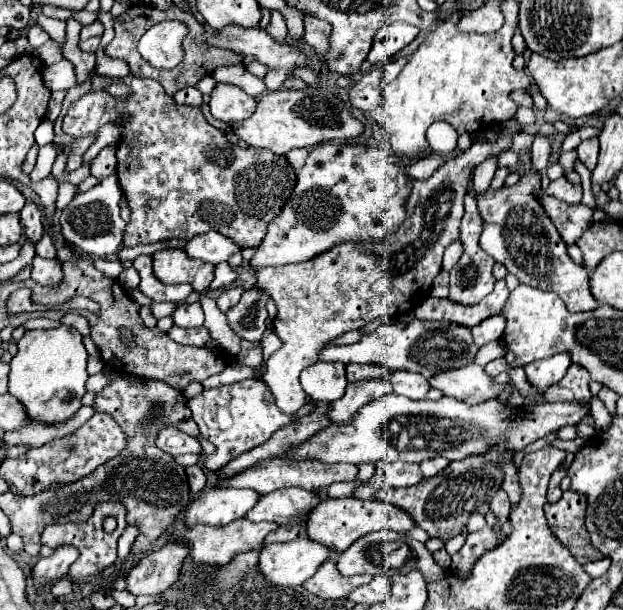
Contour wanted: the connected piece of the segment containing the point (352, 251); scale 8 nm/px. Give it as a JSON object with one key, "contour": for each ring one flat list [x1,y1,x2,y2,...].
{"contour":[[500,136,494,142,476,142,470,150,440,166,430,180,414,180,414,190,408,198,408,222,384,242,336,246,336,250,312,258,312,262,256,270,256,286,270,294,278,308,272,330,282,340,282,348,268,358,268,370,262,380,270,386,280,410,294,414,304,406,306,394,298,380,300,372,318,362,320,350,330,340,362,328,374,318,402,316,430,294,432,282,442,268,446,246,460,238,462,198,468,192,472,168,490,156,498,158,502,152,512,150,512,144,512,136]]}

